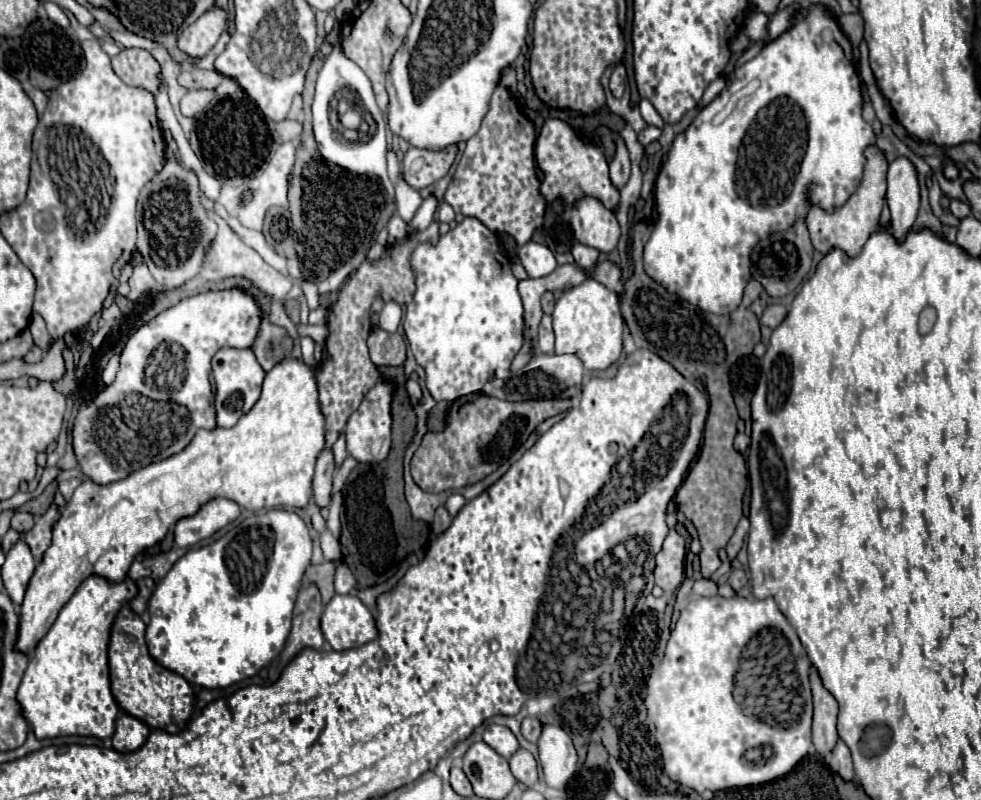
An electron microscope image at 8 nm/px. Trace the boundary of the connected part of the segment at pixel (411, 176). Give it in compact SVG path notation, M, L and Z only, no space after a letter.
M458 144L446 146L446 150L422 150L410 146L400 160L400 174L414 190L424 190L444 178L454 164Z

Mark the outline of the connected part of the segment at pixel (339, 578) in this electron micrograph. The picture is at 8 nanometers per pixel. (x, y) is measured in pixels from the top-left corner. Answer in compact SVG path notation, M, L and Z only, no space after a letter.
M340 562L340 564L336 566L336 574L334 574L336 594L350 594L350 590L354 588L354 584L356 584L356 580L354 580L350 568L348 568L344 562Z

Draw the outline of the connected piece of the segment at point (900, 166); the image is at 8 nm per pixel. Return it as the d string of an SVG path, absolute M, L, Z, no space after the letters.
M900 156L888 166L888 194L886 194L890 214L892 214L892 232L896 238L904 238L910 226L916 220L920 208L920 184L914 164Z

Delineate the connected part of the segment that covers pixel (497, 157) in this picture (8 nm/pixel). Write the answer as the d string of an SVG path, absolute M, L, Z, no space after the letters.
M498 86L480 130L466 142L444 202L458 214L482 220L496 234L510 234L518 246L522 246L530 240L534 230L542 226L546 212L546 200L540 194L540 180L536 174L534 142L534 124L522 116L512 92L506 86Z

